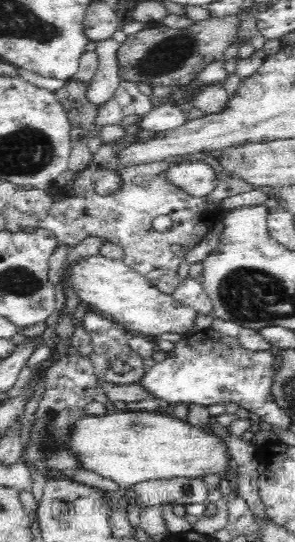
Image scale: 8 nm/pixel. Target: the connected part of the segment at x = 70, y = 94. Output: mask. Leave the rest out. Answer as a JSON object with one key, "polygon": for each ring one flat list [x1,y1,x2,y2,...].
{"polygon":[[74,80,66,81,64,87,57,89,58,101,66,108,72,125,84,126,94,131,98,106,90,103,85,95,88,85,80,85]]}

